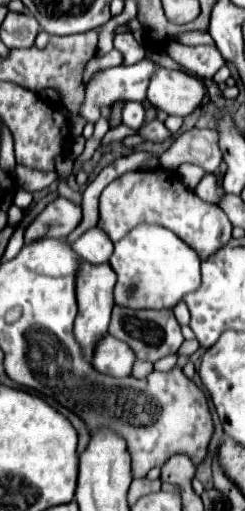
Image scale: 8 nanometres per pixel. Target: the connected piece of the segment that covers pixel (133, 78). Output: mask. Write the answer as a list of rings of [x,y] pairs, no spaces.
[[[141,59],[135,65],[121,65],[121,67],[109,67],[99,71],[85,83],[85,99],[79,107],[79,115],[87,119],[87,123],[95,124],[95,121],[101,117],[101,107],[111,107],[117,101],[143,101],[147,93],[149,77],[153,75],[155,69],[157,65],[153,61]]]

